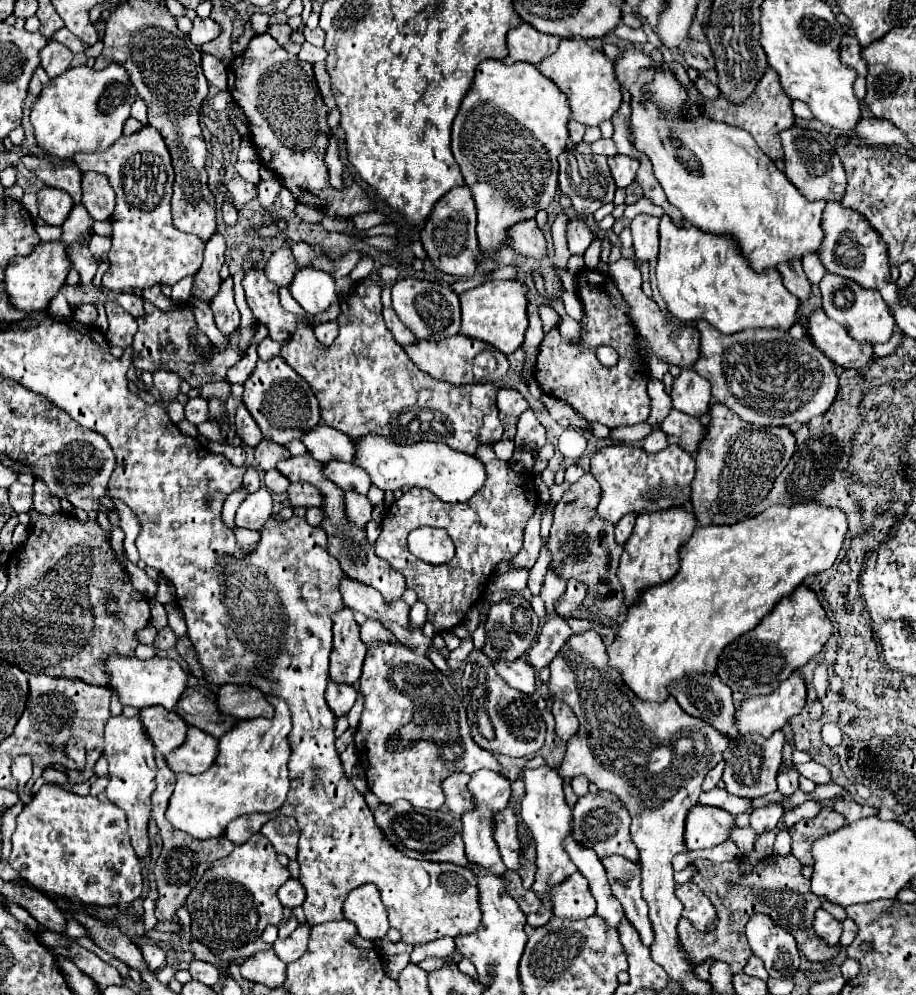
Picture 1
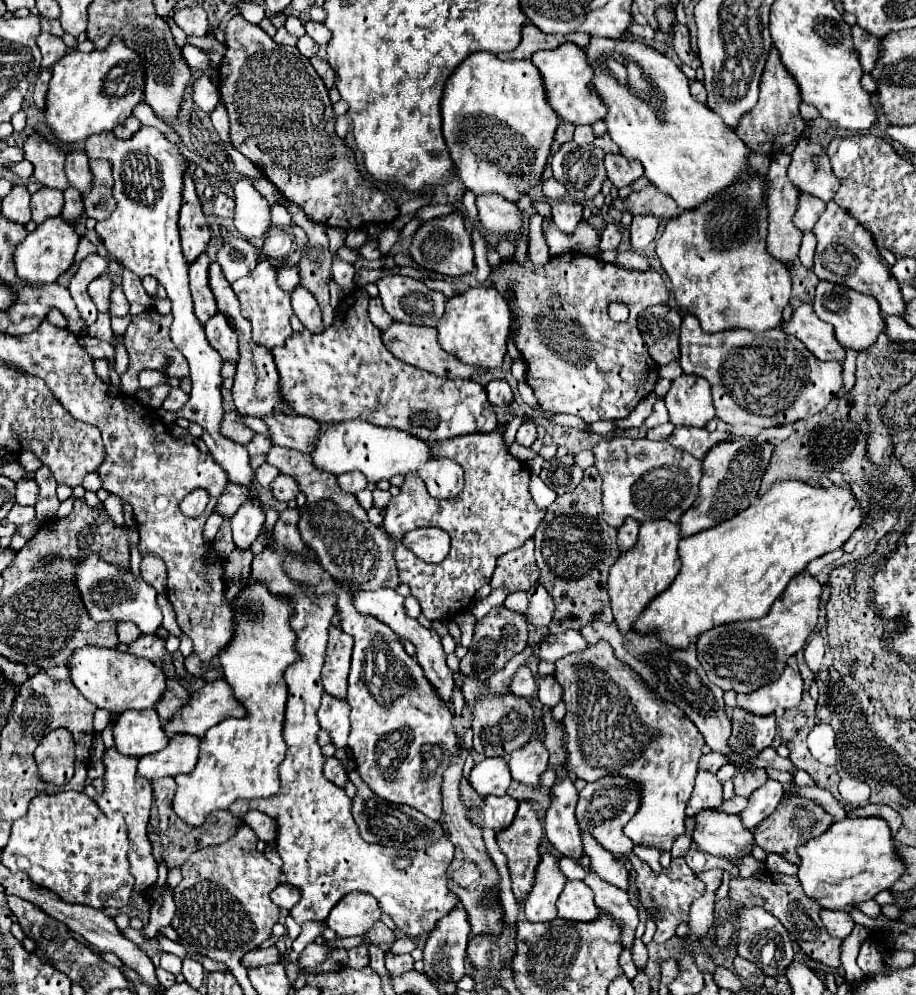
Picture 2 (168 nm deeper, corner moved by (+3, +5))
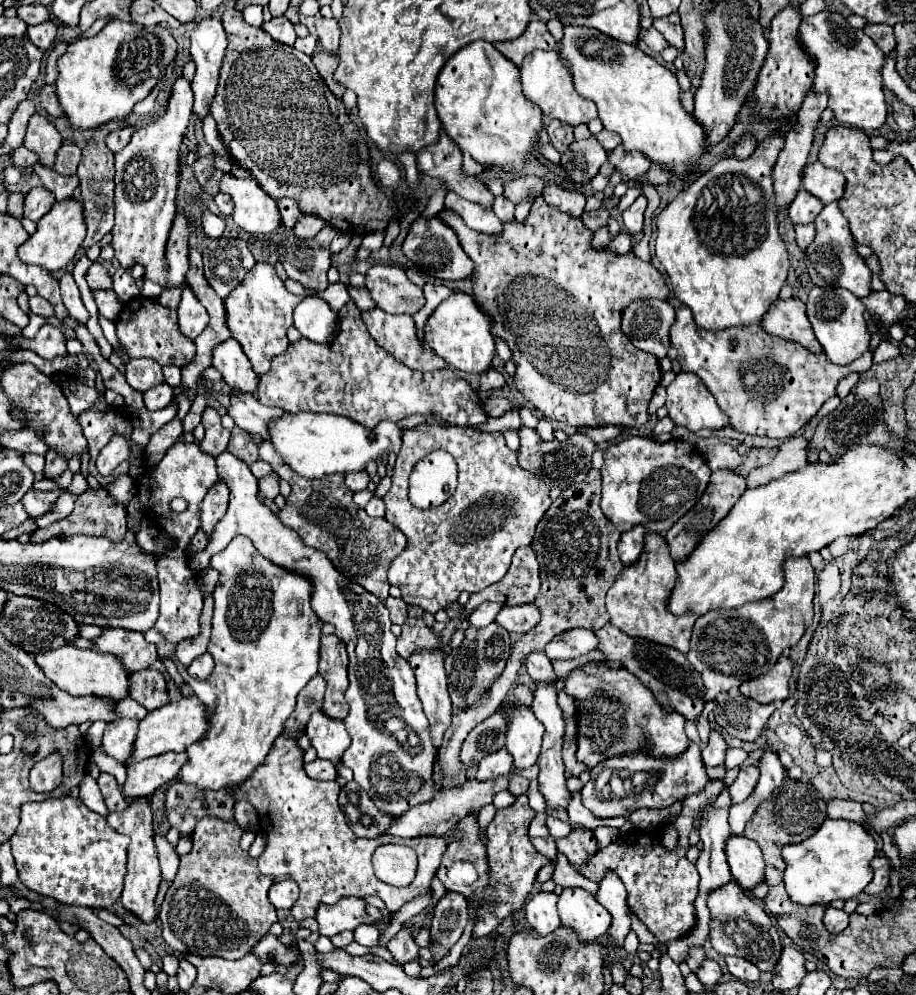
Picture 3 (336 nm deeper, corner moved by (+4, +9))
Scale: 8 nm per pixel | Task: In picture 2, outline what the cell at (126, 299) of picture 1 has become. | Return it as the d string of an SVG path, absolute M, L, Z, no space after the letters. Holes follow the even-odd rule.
M113 286L111 292L111 316L127 316L129 314L129 302L121 290L121 286Z

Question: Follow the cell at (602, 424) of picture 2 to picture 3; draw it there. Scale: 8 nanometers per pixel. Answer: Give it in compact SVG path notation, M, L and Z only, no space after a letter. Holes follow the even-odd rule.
M660 384L660 386L656 388L656 392L654 392L652 400L650 400L650 408L648 408L648 412L650 412L650 414L654 414L660 406L664 406L664 402L666 402L666 388Z

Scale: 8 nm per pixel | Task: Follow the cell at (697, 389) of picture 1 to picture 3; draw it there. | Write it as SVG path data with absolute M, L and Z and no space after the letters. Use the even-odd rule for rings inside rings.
M676 374L674 382L666 390L666 408L676 426L684 426L690 432L698 432L702 428L720 430L730 426L728 416L718 408L714 396L706 390L700 378L696 378L696 374Z

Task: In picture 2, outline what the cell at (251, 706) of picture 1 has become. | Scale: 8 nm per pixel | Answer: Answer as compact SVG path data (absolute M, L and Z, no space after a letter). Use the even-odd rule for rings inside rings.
M219 678L207 682L201 690L191 694L189 706L177 714L177 718L167 722L169 736L177 732L187 732L193 736L203 736L211 726L219 724L225 718L243 718L247 714L245 706L235 698L227 680Z

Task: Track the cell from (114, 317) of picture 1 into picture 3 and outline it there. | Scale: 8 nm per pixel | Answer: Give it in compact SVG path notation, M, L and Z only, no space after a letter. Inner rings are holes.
M94 262L88 272L86 272L86 280L88 280L88 286L92 290L96 288L112 288L112 276L108 272L108 268L100 262Z

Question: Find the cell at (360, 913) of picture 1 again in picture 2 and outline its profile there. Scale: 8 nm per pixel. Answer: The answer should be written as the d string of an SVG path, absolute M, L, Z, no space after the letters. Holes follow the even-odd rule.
M367 892L347 894L329 914L327 924L341 938L361 936L375 922L381 920L381 908L377 900Z

